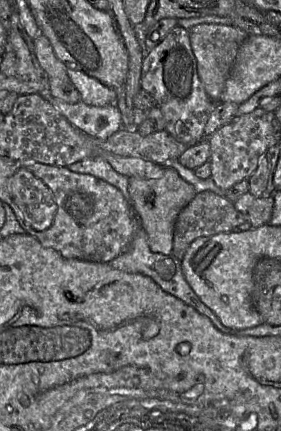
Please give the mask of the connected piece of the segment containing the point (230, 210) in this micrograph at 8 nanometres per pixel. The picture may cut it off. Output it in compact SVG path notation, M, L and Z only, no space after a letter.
M209 190L199 192L179 212L176 218L173 232L172 255L181 261L190 244L197 238L209 237L222 232L231 232L233 228L246 221L244 215L225 196L217 195Z

